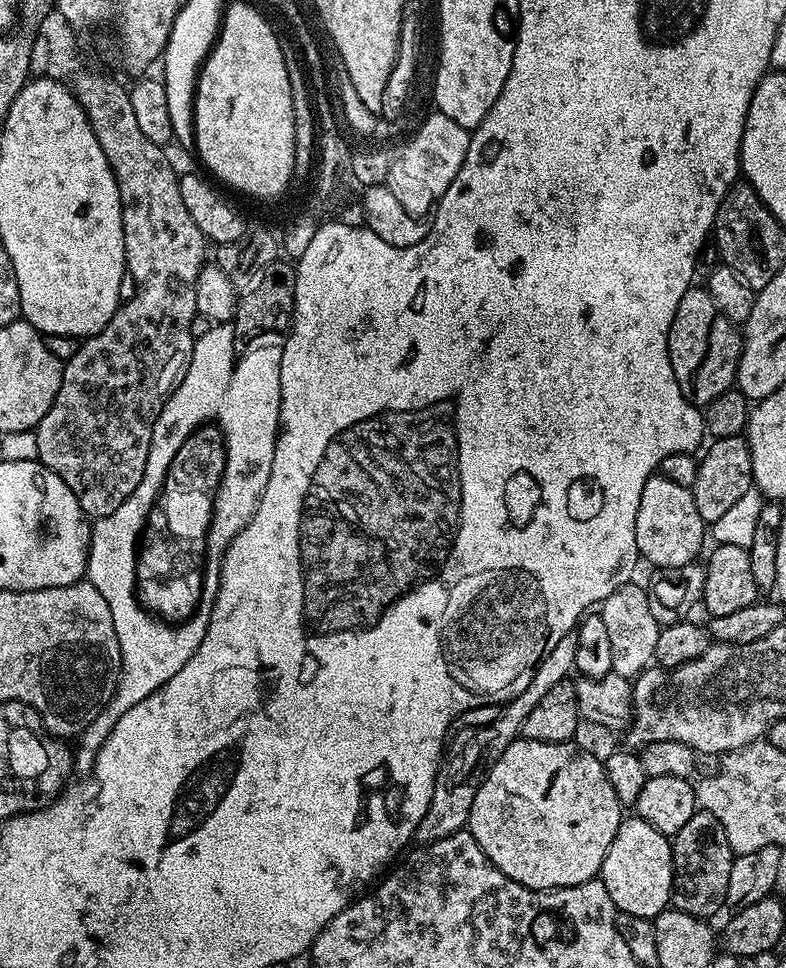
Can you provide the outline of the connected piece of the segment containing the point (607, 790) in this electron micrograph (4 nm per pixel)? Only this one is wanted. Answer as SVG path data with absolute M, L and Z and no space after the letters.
M518 738L494 762L494 766L488 772L488 777L482 782L478 794L474 794L474 806L470 810L470 818L466 825L466 831L472 836L473 842L486 854L486 858L506 878L518 882L527 888L547 890L550 888L569 888L578 886L587 880L595 880L599 877L600 867L618 834L618 826L622 819L622 805L618 802L618 794L614 794L614 786L610 786L610 778L606 778L603 759L584 748L579 748L576 742L551 744L550 742L538 742L537 740L525 740Z

